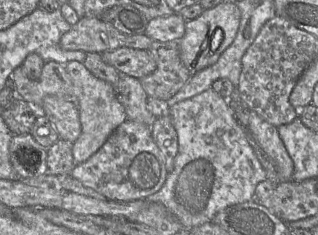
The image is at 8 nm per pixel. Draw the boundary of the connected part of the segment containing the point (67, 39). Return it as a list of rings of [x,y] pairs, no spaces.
[[[84,16],[62,35],[60,46],[64,50],[101,54],[125,47],[128,36],[100,18]]]

